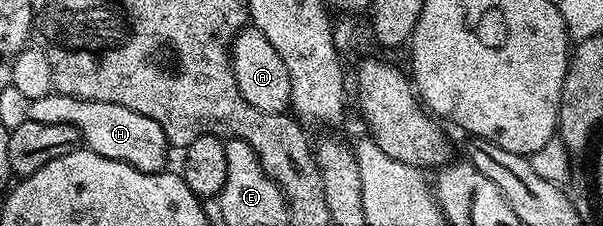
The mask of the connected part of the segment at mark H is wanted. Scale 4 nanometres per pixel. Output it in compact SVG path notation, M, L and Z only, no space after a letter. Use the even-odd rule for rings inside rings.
M56 91L43 95L43 99L29 102L29 120L35 123L67 123L79 131L84 148L95 151L107 159L127 163L144 173L164 173L169 161L171 146L163 135L163 127L131 107L119 107L119 103L99 103L91 99L79 99Z

